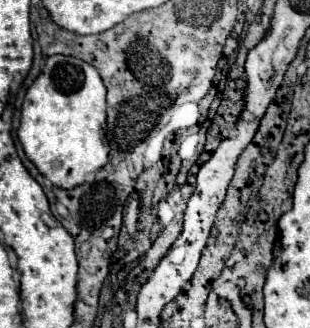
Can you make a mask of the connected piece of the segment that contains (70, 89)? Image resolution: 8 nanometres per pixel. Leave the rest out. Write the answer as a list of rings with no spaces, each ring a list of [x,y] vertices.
[[[53,55],[25,95],[17,137],[41,175],[55,187],[73,189],[109,161],[105,121],[105,85],[97,69],[77,57]]]

